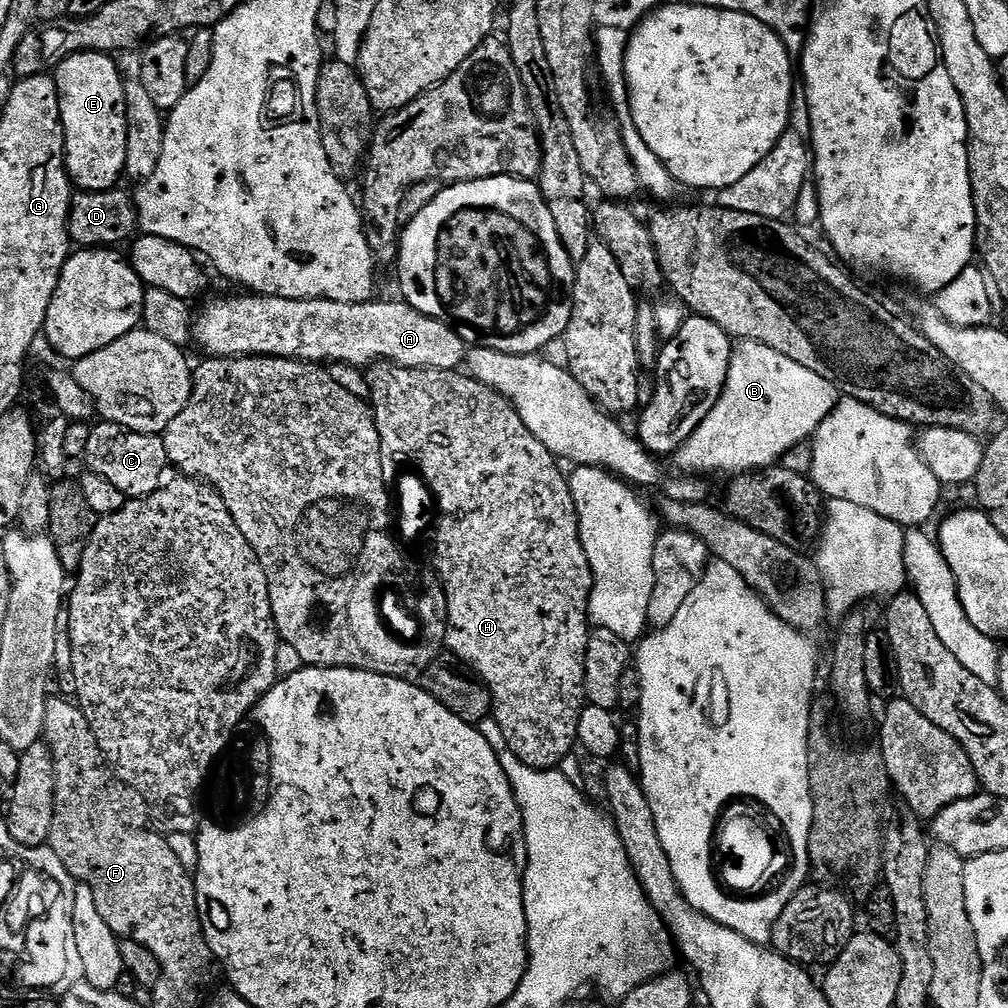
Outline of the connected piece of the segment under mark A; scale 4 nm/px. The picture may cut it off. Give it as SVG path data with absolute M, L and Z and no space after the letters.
M259 294L240 295L244 296L228 296L225 300L216 300L213 304L206 305L195 317L195 343L200 343L201 350L209 357L281 356L287 360L302 360L309 364L353 364L358 369L377 362L387 362L398 364L401 368L436 368L439 372L459 369L466 360L464 339L454 329L403 302L347 304L329 300L287 300Z

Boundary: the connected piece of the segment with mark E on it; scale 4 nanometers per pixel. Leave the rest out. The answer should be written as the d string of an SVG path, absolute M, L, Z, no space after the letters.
M75 52L70 58L66 58L55 69L54 79L58 90L58 102L60 103L60 121L64 127L64 165L68 171L68 178L73 185L82 192L105 192L117 187L124 176L126 166L126 138L128 137L128 111L126 110L126 90L124 89L125 77L120 77L120 68L115 64L113 57L106 52Z

